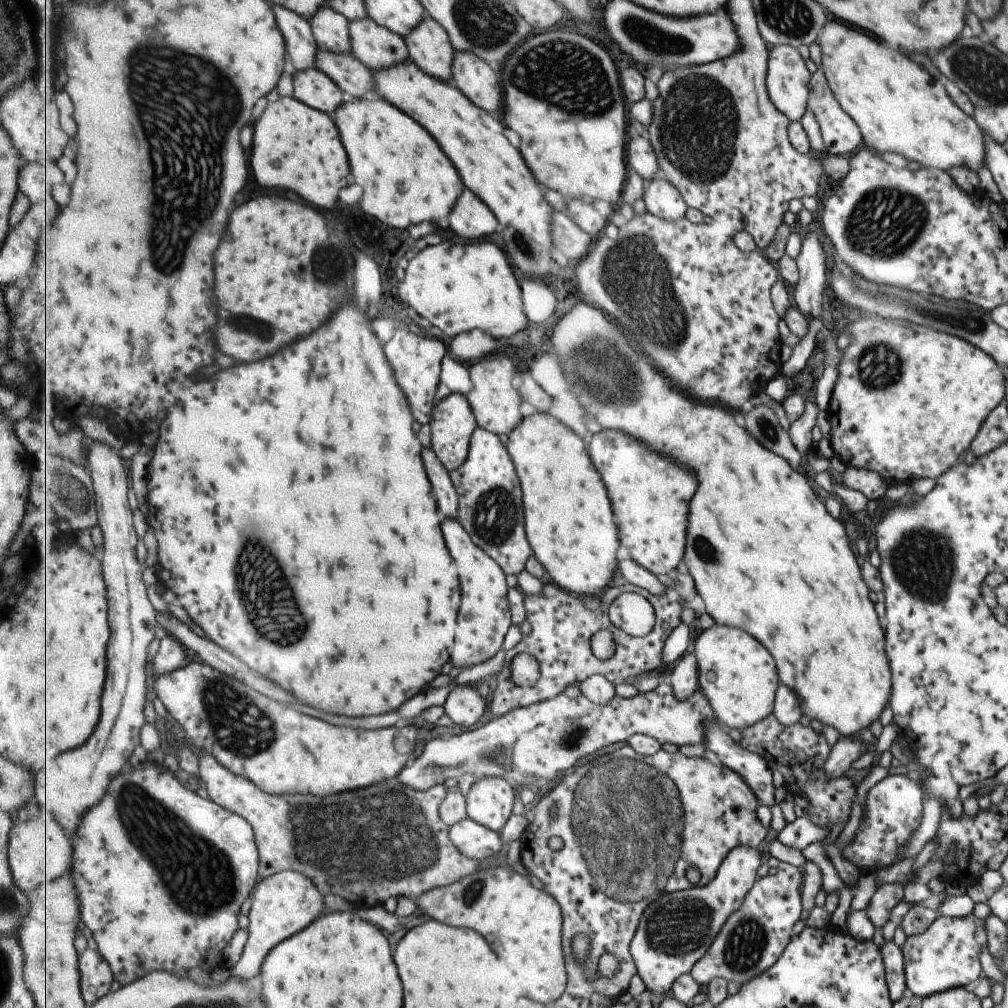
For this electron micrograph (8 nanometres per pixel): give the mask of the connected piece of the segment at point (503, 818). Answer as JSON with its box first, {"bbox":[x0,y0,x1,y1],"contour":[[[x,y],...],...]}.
{"bbox":[466,777,515,832],"contour":[[[483,777],[474,781],[466,799],[469,818],[501,832],[513,814],[515,788],[503,777]]]}

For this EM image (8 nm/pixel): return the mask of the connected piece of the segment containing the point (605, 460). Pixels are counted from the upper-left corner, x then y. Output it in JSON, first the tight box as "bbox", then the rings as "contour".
{"bbox":[589,429,697,576],"contour":[[[603,429],[595,433],[589,451],[595,466],[603,470],[621,531],[621,544],[628,547],[631,558],[655,576],[669,574],[673,568],[682,566],[689,533],[689,502],[697,492],[695,474],[623,431]]]}

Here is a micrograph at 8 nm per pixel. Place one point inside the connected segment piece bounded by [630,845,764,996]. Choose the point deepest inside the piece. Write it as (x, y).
(676, 931)

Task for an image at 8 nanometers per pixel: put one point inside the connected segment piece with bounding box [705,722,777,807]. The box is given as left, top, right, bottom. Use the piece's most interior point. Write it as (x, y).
(756, 770)

